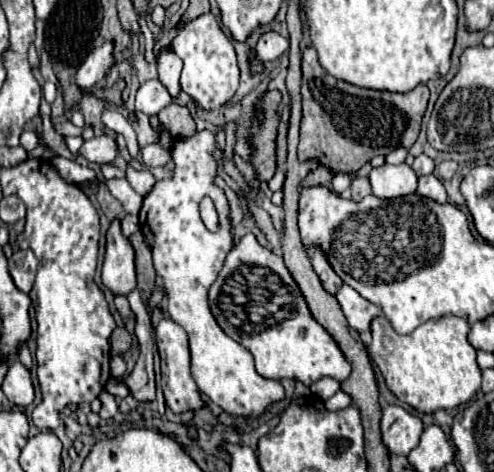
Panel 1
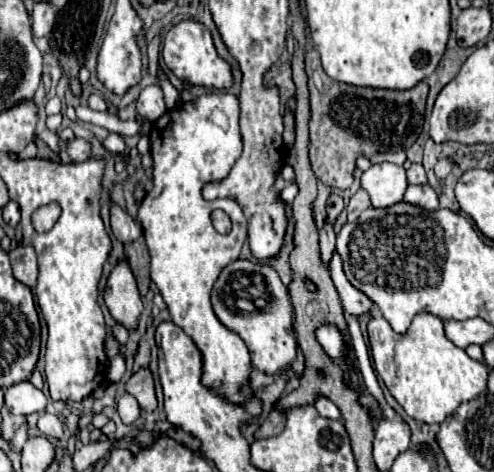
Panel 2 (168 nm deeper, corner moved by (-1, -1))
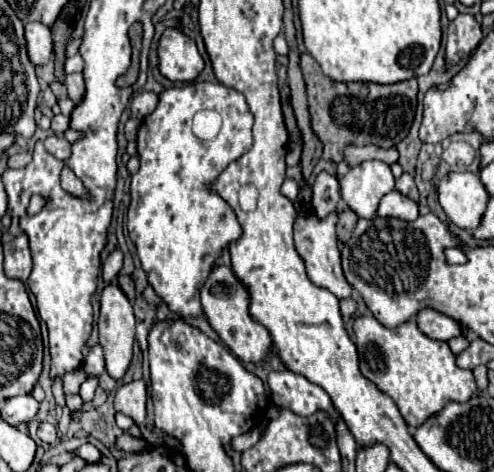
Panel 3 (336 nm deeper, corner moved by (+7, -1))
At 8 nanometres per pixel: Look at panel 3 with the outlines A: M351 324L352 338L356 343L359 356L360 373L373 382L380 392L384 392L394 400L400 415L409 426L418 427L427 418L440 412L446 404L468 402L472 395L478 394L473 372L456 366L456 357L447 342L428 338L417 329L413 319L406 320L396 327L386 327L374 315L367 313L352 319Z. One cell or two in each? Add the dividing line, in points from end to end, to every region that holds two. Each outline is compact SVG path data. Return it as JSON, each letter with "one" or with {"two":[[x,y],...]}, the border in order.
{"A":"one"}

